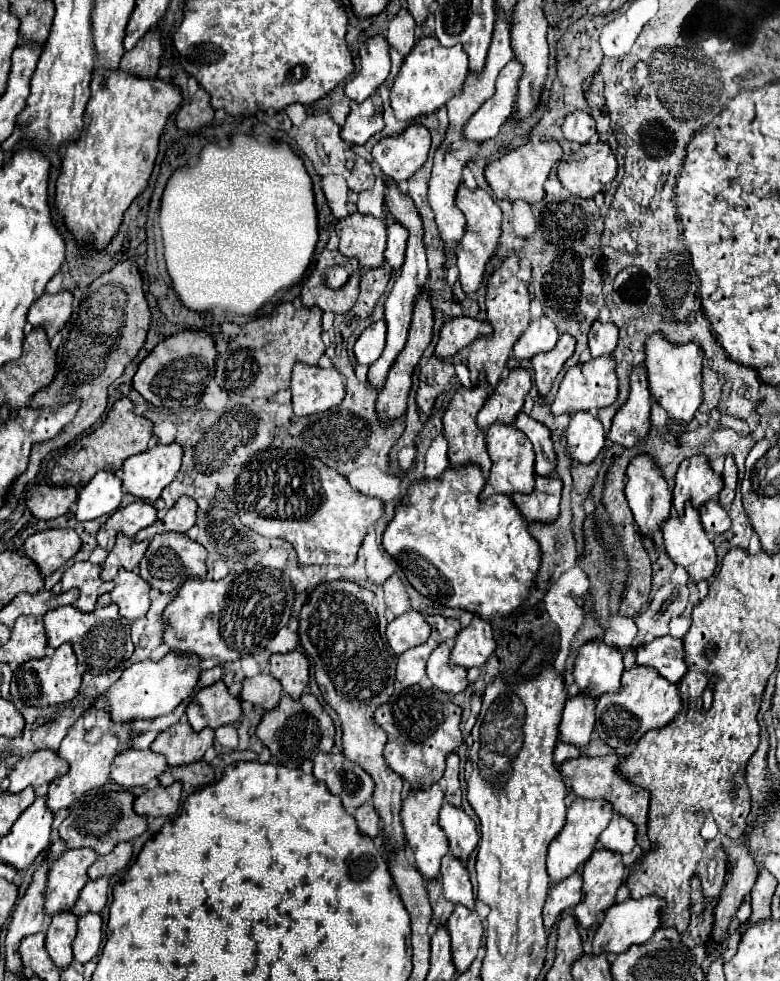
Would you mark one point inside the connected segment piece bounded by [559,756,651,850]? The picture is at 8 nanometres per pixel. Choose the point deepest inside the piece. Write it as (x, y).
(591, 778)

